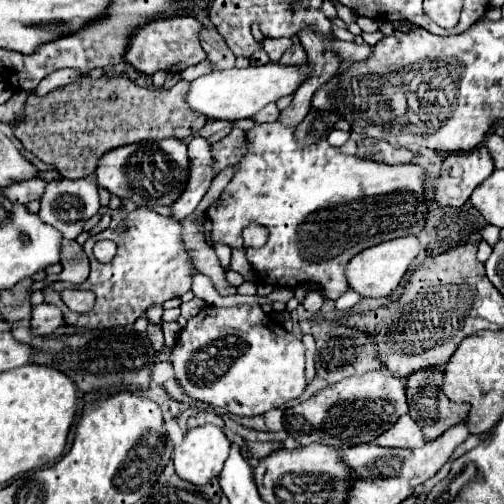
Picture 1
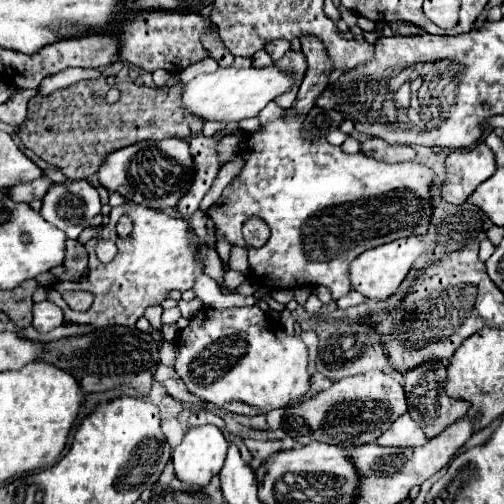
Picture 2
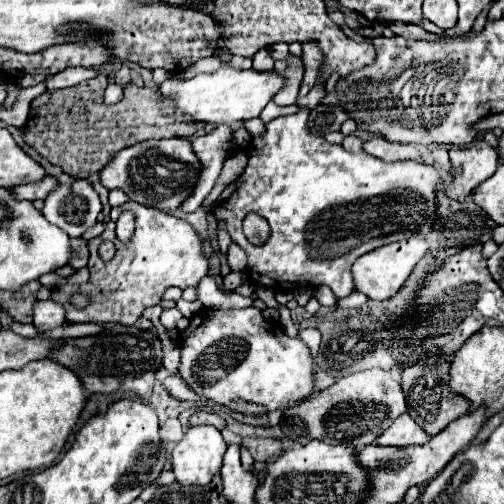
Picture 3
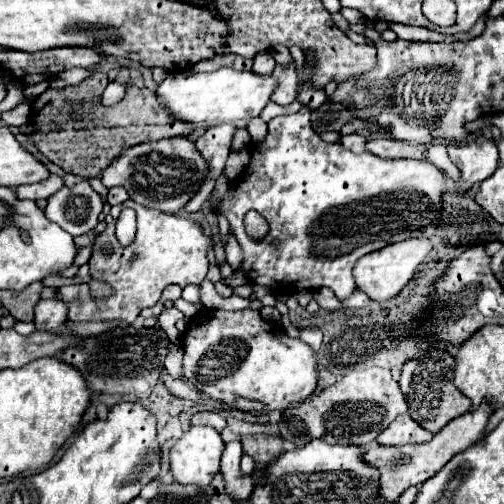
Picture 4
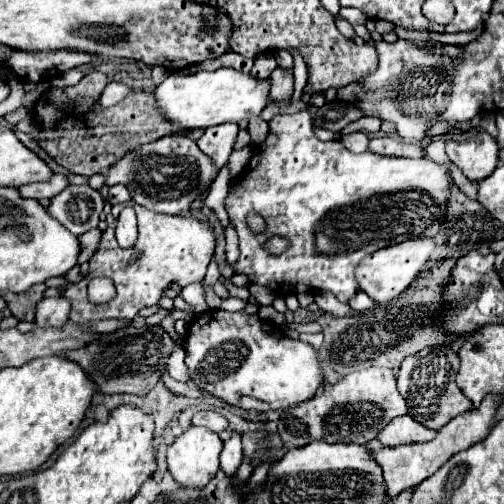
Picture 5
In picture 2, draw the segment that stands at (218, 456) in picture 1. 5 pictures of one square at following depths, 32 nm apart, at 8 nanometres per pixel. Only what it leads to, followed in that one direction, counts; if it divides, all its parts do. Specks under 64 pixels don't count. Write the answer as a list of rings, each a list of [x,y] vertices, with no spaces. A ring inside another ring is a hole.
[[[216,426],[190,428],[172,452],[176,478],[194,486],[208,484],[220,472],[226,452],[228,442]]]

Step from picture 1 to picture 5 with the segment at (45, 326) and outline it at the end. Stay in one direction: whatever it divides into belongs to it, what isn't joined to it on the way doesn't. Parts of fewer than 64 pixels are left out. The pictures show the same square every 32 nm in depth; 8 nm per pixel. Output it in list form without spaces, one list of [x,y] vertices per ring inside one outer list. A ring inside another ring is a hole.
[[[64,296],[44,298],[36,306],[36,324],[38,326],[62,326],[70,316],[70,300]]]

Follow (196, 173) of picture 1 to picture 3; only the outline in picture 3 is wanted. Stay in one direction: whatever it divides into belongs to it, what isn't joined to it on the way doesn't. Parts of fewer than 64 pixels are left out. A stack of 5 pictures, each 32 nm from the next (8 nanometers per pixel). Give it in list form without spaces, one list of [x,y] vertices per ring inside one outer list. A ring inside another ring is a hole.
[[[222,124],[222,126],[216,126],[212,132],[192,140],[192,148],[198,154],[200,162],[204,164],[204,170],[200,174],[198,188],[194,188],[192,196],[182,204],[184,212],[196,212],[202,206],[204,198],[214,188],[214,184],[222,172],[224,160],[228,158],[226,144],[232,140],[232,134],[234,134],[234,130],[228,124]]]

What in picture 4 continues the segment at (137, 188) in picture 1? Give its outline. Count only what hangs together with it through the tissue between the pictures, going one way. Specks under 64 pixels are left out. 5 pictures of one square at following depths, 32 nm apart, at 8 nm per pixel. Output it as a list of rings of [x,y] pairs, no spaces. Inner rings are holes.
[[[174,136],[128,148],[124,156],[114,160],[102,172],[102,182],[106,188],[124,186],[130,194],[130,200],[146,208],[160,210],[166,214],[178,214],[184,210],[188,200],[196,196],[208,172],[208,162],[200,156],[194,142],[190,142],[186,136]]]

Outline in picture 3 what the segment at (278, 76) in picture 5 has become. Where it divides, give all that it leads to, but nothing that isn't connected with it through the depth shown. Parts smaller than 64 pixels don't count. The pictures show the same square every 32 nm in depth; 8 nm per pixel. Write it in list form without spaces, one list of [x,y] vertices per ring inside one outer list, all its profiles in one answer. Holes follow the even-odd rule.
[[[289,54],[286,60],[275,61],[274,72],[284,78],[284,88],[272,100],[278,106],[294,104],[303,80],[304,64],[302,58]]]

